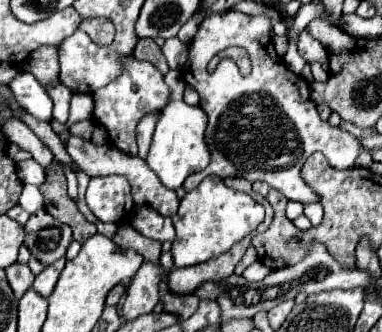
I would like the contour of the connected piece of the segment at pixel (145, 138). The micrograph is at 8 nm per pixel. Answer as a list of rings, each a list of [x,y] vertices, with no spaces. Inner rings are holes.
[[[147,114],[147,118],[141,118],[141,122],[137,126],[137,144],[139,144],[139,156],[141,158],[147,156],[157,118],[159,118],[159,114]]]

